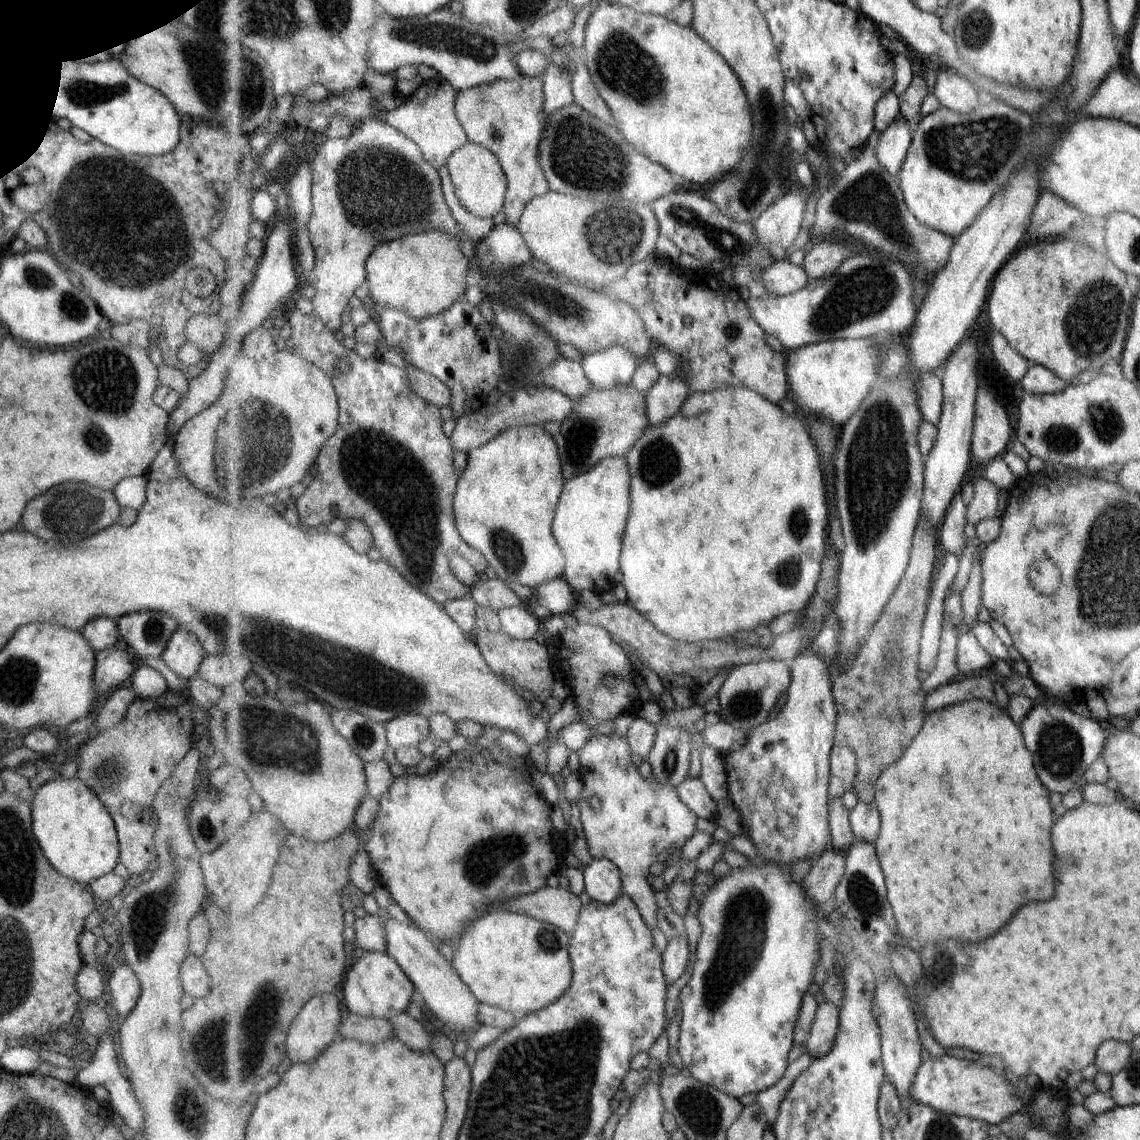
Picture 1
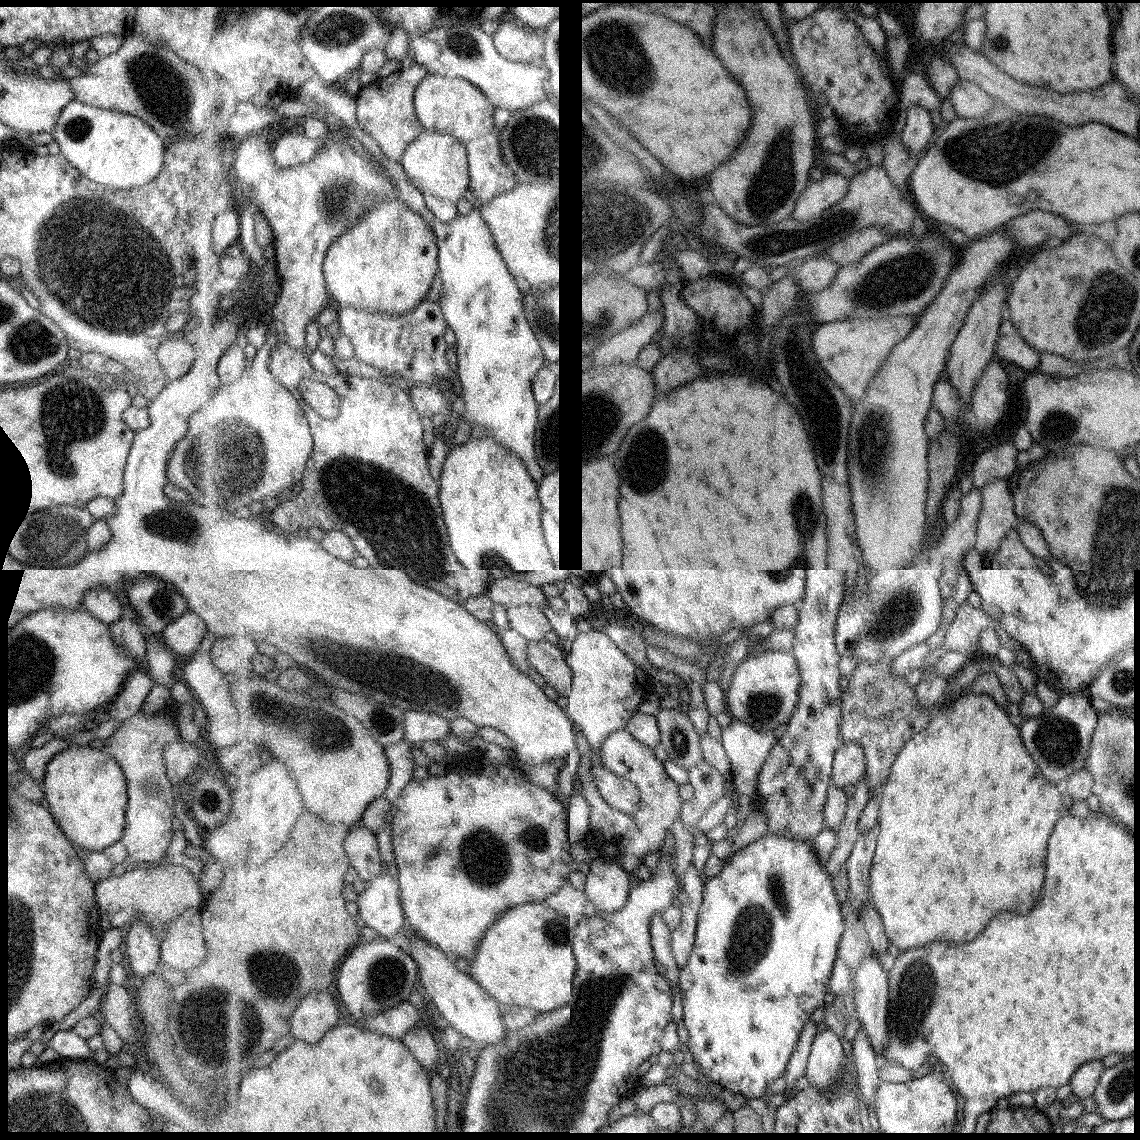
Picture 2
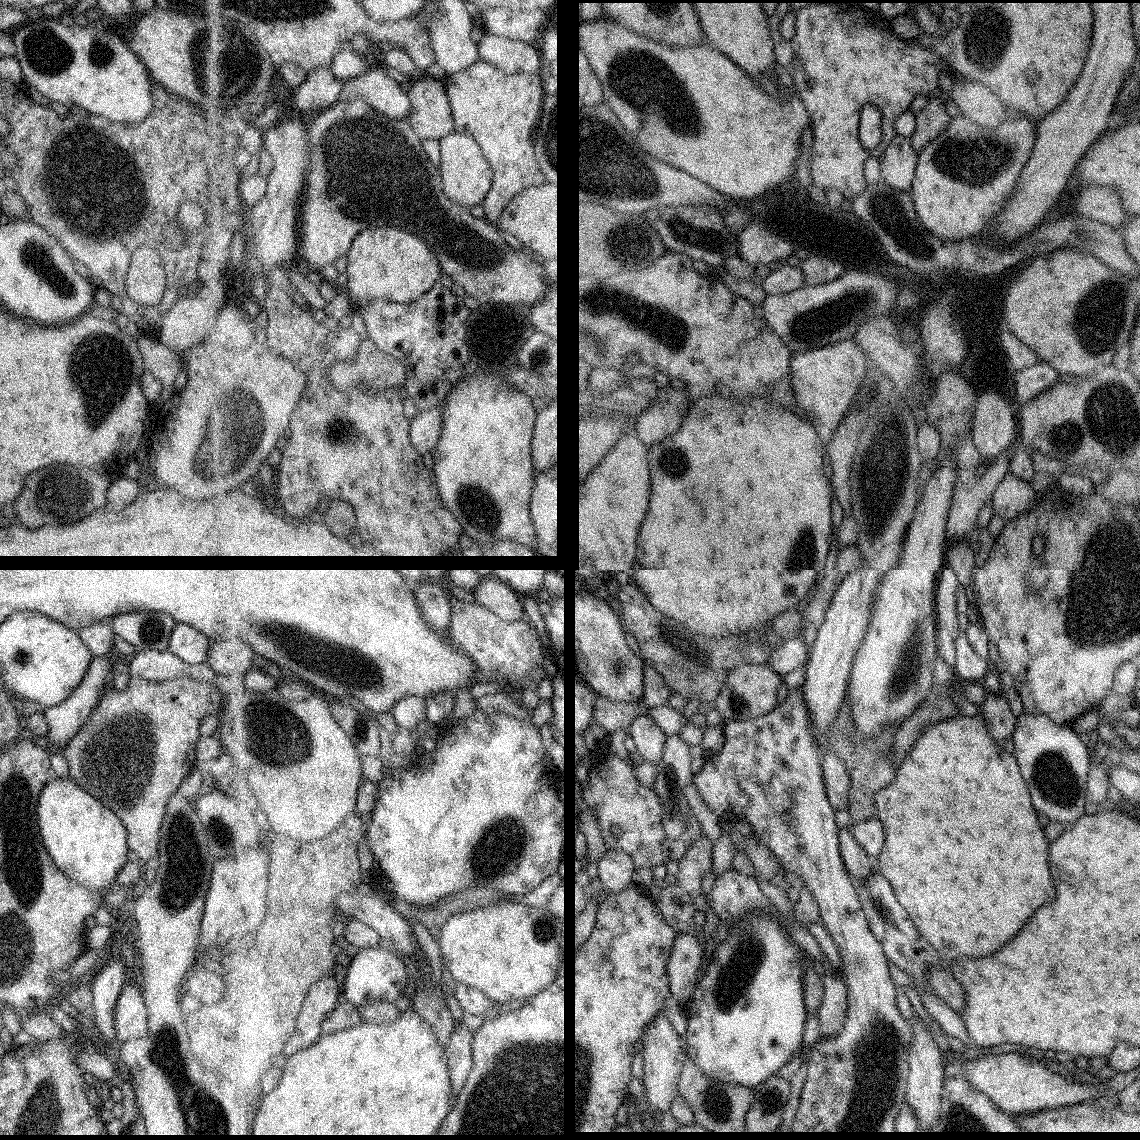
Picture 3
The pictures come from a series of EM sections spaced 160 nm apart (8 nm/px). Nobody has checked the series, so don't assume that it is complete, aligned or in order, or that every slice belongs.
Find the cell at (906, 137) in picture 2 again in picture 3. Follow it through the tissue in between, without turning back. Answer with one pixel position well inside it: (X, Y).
(899, 164)

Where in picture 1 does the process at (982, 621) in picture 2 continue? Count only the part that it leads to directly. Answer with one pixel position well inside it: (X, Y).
(973, 596)

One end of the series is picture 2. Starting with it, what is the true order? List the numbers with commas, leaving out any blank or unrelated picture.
2, 1, 3

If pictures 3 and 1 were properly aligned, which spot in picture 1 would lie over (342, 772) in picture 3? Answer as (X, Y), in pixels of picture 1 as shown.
(336, 779)

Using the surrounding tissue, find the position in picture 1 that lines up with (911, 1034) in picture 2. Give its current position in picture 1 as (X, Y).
(930, 1016)

